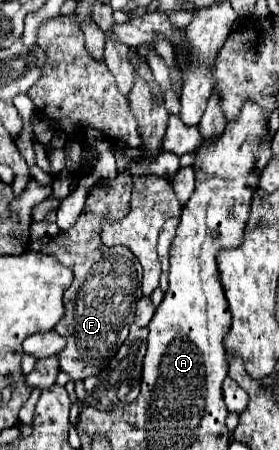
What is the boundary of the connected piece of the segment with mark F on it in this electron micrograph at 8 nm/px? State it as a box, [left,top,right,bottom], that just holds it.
[41,152,143,380]

